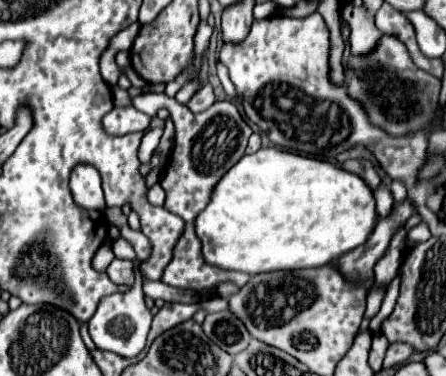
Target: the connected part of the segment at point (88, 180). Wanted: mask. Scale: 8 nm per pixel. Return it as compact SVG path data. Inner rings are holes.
M92 165L74 167L74 173L70 177L70 191L78 207L106 211L104 193L100 187L100 175Z

